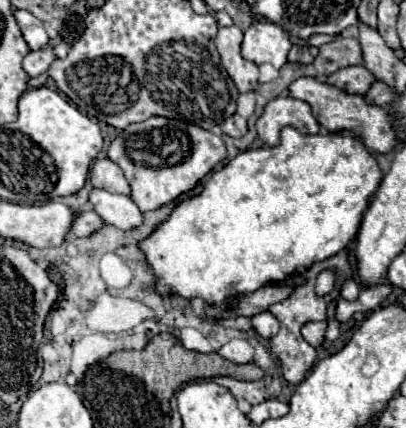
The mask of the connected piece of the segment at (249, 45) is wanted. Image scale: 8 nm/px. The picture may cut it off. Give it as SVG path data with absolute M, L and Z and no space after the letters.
M254 21L250 29L244 31L242 57L256 65L268 61L280 69L286 63L290 47L292 43L280 25L270 21Z

